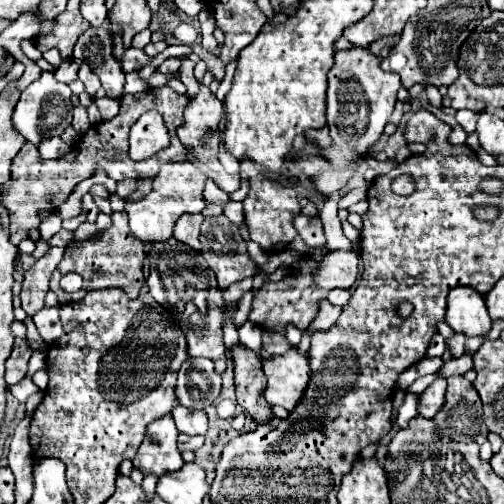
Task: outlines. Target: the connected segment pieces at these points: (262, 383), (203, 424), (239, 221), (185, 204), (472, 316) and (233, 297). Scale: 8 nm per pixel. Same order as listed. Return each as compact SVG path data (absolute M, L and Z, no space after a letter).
M233 346L233 362L235 362L235 388L237 388L237 402L245 408L253 420L267 422L271 414L271 406L263 398L263 390L267 386L265 374L261 370L261 358L247 346Z
M177 404L171 412L177 430L185 434L205 434L207 432L207 414L205 410L189 410L181 404Z
M229 200L223 209L223 212L228 217L228 219L235 224L245 241L250 239L248 228L244 222L245 216L243 212L242 202Z
M181 160L181 164L179 162L161 164L159 176L153 180L153 190L147 196L143 196L141 200L125 202L125 212L129 216L131 232L139 240L147 240L147 242L171 238L173 224L177 222L177 218L181 214L187 214L187 212L195 214L205 208L205 204L203 204L203 182L205 180L207 180L207 176L201 174L201 170L189 160Z
M455 286L447 296L445 322L455 332L465 332L467 336L487 334L491 330L491 316L483 294L471 286Z
M254 277L245 278L243 281L231 284L227 291L222 291L227 306L238 306L245 291L252 288Z

